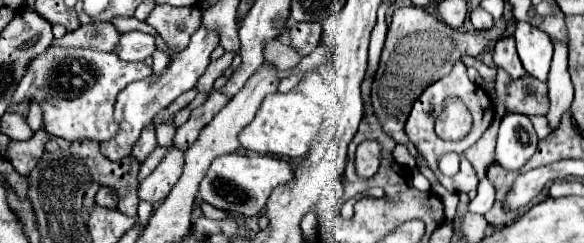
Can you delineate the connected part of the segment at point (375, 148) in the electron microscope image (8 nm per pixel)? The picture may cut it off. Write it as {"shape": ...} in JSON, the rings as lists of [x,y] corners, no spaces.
{"shape":[[[362,142],[358,146],[358,174],[360,176],[374,176],[380,166],[382,146],[378,142]]]}

